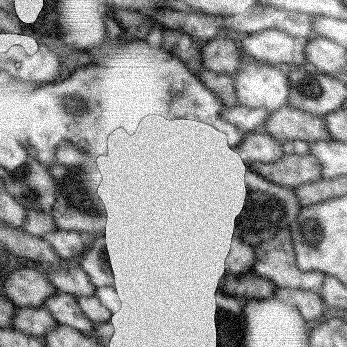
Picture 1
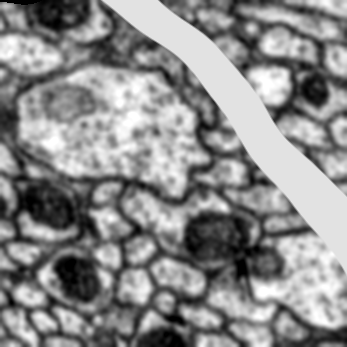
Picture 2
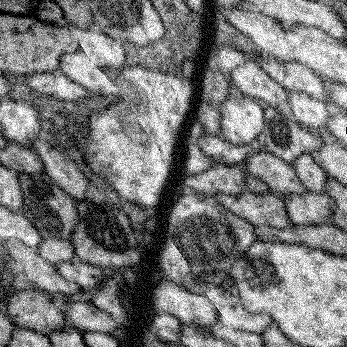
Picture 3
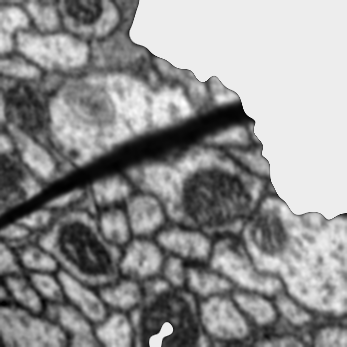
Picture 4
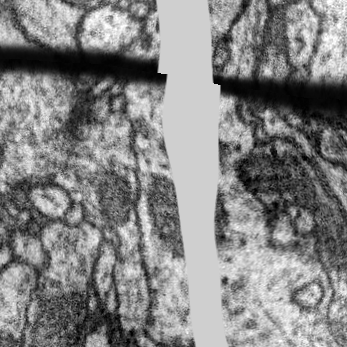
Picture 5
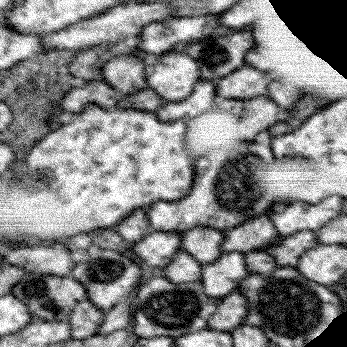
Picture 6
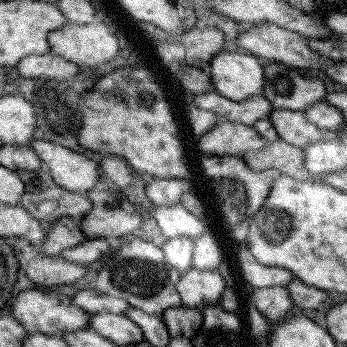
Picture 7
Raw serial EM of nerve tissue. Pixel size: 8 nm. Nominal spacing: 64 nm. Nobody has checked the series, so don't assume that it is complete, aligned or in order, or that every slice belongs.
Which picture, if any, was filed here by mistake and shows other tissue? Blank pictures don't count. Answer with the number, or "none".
5

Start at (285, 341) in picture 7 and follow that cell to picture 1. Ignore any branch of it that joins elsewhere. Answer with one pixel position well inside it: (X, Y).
(334, 345)

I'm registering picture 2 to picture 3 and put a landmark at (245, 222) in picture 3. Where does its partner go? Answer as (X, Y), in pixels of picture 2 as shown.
(260, 217)

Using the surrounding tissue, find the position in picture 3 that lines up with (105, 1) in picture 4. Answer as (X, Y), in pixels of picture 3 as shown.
(148, 11)

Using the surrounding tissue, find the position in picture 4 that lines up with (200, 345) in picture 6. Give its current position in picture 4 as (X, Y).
(82, 300)

